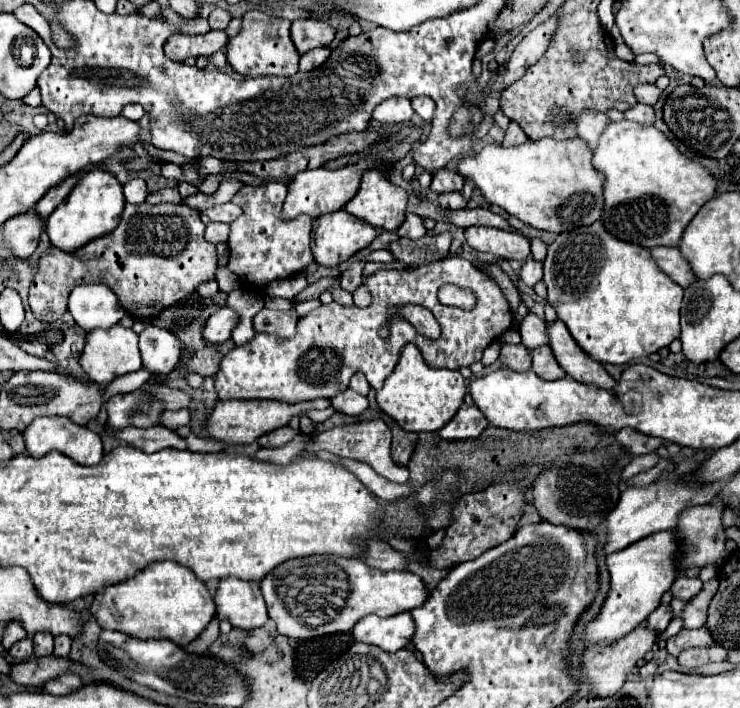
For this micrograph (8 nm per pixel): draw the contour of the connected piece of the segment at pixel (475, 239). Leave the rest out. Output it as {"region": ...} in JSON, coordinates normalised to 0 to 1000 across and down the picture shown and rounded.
{"region":[[[636,319],[628,325],[628,336],[636,350],[647,356],[661,356],[682,367],[712,367],[718,362],[715,339],[696,328]]]}

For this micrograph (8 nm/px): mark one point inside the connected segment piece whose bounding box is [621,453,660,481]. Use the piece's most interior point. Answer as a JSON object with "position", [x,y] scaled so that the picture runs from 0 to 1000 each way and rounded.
{"position":[866,654]}

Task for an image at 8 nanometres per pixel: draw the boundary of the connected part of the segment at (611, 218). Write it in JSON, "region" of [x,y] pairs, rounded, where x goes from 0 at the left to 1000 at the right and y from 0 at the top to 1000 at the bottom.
{"region":[[[850,169],[820,175],[820,181],[809,195],[807,209],[801,212],[801,237],[818,249],[815,257],[818,288],[812,305],[818,325],[842,342],[864,345],[869,350],[915,347],[926,319],[945,299],[945,294],[966,274],[964,249],[950,234],[923,220],[907,203],[907,198],[885,178],[869,178]]]}

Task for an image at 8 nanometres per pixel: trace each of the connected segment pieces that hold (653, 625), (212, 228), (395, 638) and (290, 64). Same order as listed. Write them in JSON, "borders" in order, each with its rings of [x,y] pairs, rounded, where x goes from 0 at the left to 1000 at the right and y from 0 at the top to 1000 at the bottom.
{"borders":[[[[893,853],[888,862],[882,862],[882,867],[872,876],[872,884],[888,895],[893,895],[907,879],[907,856]]],[[[282,314],[280,325],[277,325],[277,339],[296,345],[296,342],[307,342],[309,333],[309,319],[299,316],[299,314]]],[[[553,864],[534,867],[526,873],[499,867],[477,884],[474,895],[482,907],[504,910],[523,921],[536,921],[553,910],[558,890],[561,884],[558,884],[558,873]]],[[[336,17],[328,23],[326,45],[307,59],[307,88],[328,107],[396,107],[404,93],[404,73],[393,56],[391,28],[366,28],[355,17]]]]}

